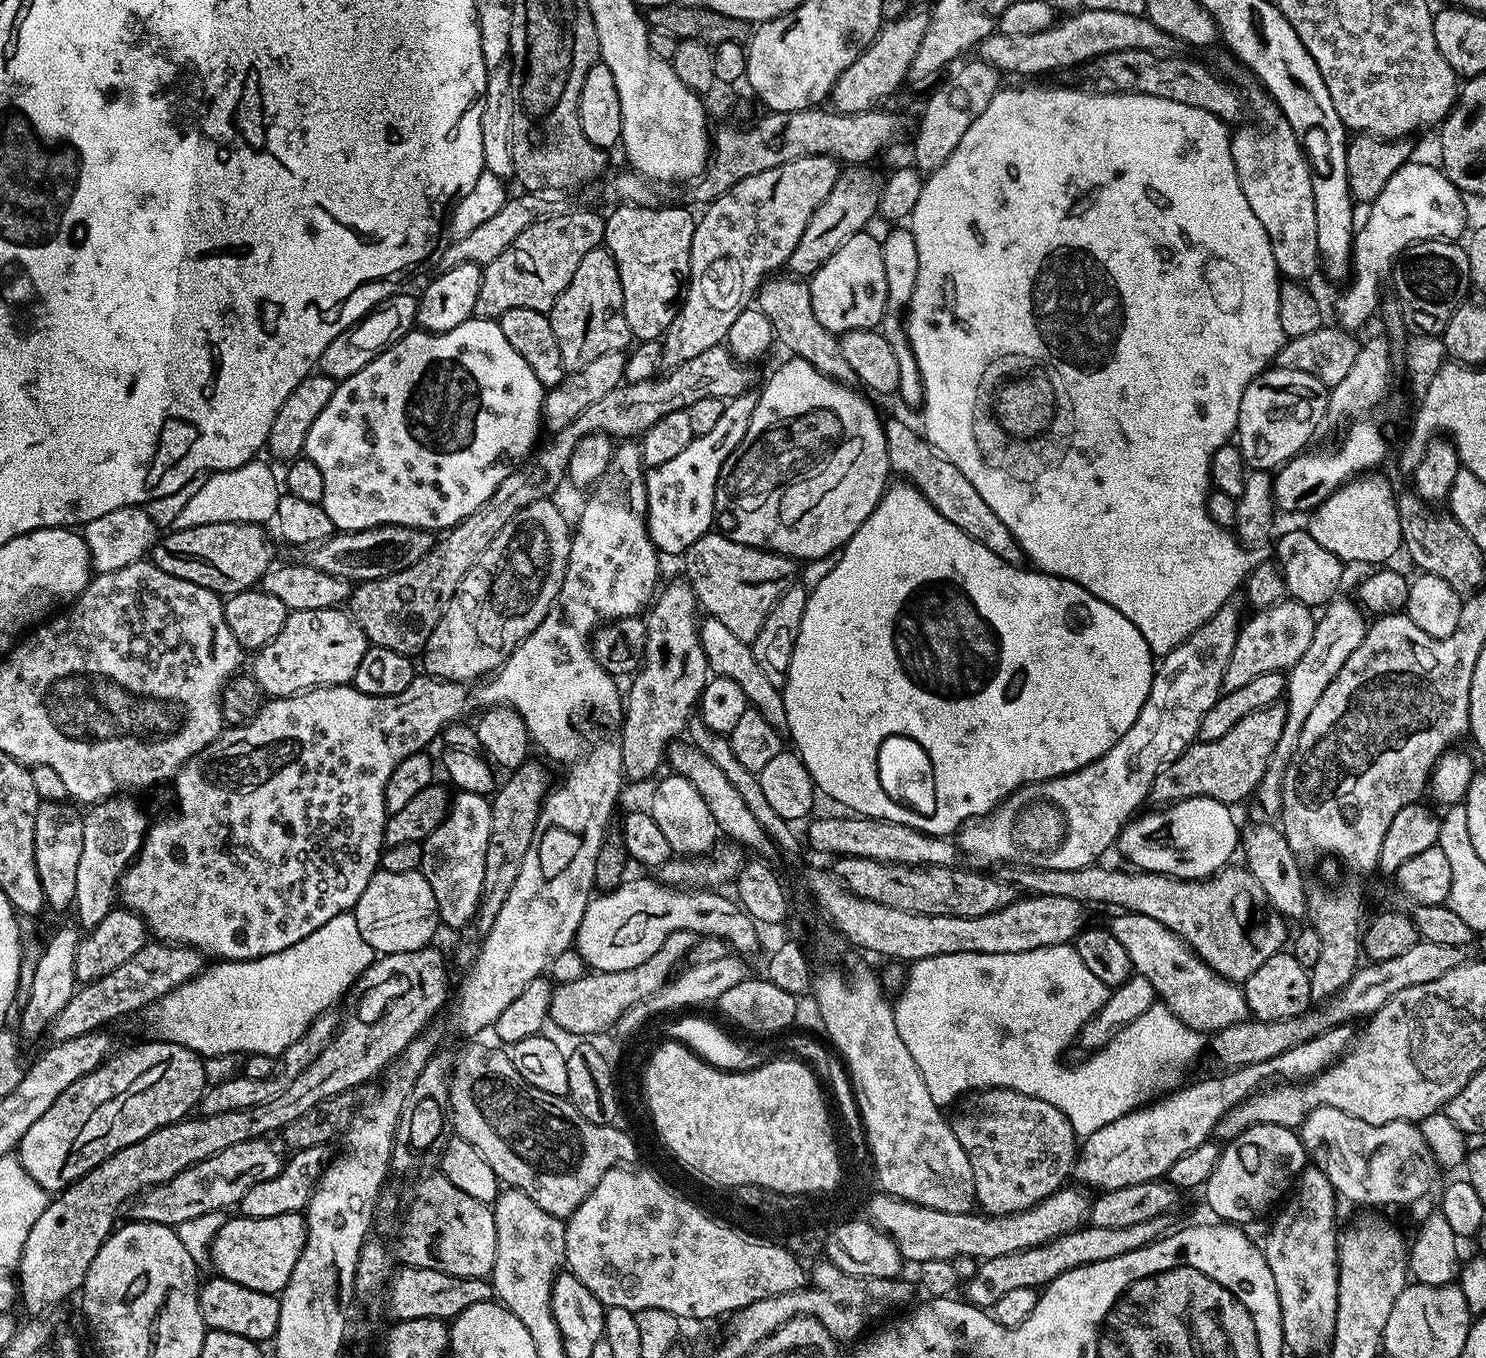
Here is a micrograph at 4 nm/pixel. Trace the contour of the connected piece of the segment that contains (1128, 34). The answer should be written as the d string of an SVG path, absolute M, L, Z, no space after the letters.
M1084 8L1073 16L1061 19L1055 24L1051 24L1046 30L1038 30L1038 34L1002 34L999 30L987 36L981 42L978 49L979 59L982 59L994 66L1002 74L1008 72L1012 76L1024 76L1020 78L1044 78L1047 72L1060 72L1063 68L1076 68L1087 65L1096 59L1097 56L1105 56L1118 50L1168 50L1173 47L1174 41L1171 36L1167 36L1154 22L1148 20L1147 15L1141 14L1121 14L1118 10L1090 10Z

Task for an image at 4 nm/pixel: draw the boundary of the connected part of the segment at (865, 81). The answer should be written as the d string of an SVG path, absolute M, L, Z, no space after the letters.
M927 11L908 12L897 20L889 19L864 53L853 64L846 66L838 82L834 82L831 107L837 112L861 112L881 107L884 99L894 95L903 86L904 79L909 79L914 54L918 54L918 46L922 46L922 34L926 34L929 19Z

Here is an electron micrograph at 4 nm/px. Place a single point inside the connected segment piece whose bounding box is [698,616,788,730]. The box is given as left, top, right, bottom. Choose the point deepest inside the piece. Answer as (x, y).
(727, 656)

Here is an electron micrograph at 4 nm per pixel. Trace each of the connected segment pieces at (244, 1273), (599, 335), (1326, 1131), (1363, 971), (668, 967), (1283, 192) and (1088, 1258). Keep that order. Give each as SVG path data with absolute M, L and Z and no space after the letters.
M301 1213L278 1214L278 1218L250 1218L236 1214L228 1218L213 1238L210 1251L210 1264L216 1267L219 1275L225 1276L230 1282L238 1282L242 1286L250 1286L250 1290L279 1294L284 1291L286 1282L290 1282L290 1274L294 1274L294 1262L302 1254L306 1246L306 1230L308 1224Z
M601 246L590 250L590 254L578 262L578 270L574 270L570 286L566 286L554 302L550 319L554 338L558 338L558 351L568 372L582 370L582 366L594 362L594 358L601 354L624 352L633 343L634 337L624 313L618 266L607 248Z
M1322 1106L1305 1116L1298 1131L1311 1163L1323 1170L1343 1199L1345 1196L1356 1204L1412 1204L1422 1199L1436 1180L1438 1165L1434 1154L1430 1154L1419 1127L1411 1120L1371 1124L1354 1118L1354 1114L1342 1114L1342 1110L1334 1110L1334 1106Z
M1417 939L1410 950L1398 954L1398 958L1386 958L1365 963L1356 969L1355 974L1346 982L1340 992L1335 992L1330 999L1319 1006L1313 1006L1301 1016L1285 1020L1257 1020L1249 1018L1241 1024L1231 1024L1215 1033L1210 1040L1210 1052L1229 1069L1250 1066L1258 1062L1266 1062L1326 1030L1339 1024L1352 1024L1356 1020L1373 1016L1379 1008L1394 994L1406 990L1410 986L1422 986L1422 982L1434 982L1434 978L1442 978L1442 974L1450 974L1459 964L1465 963L1463 947L1442 946L1439 942Z
M678 930L670 934L670 938L666 938L666 942L662 942L662 946L658 946L658 950L654 950L654 954L646 958L646 962L642 962L639 966L630 966L630 970L613 972L592 970L582 978L578 978L578 982L556 984L550 998L549 1021L553 1025L556 1023L562 1031L569 1032L572 1036L580 1036L576 1038L592 1038L588 1036L596 1036L607 1028L615 1029L618 1018L622 1018L622 1014L626 1014L630 1006L638 1006L638 1002L650 998L650 994L657 992L672 979L697 939L695 932Z
M1256 90L1252 96L1252 104L1250 100L1250 108L1251 111L1252 108L1256 111L1256 124L1241 123L1231 133L1238 186L1242 194L1246 194L1246 202L1250 202L1254 218L1262 222L1266 238L1270 238L1270 250L1274 250L1274 262L1281 277L1304 282L1307 281L1307 276L1314 275L1320 268L1312 170L1308 166L1304 149L1300 146L1297 129L1290 126L1271 96Z
M1171 1215L1150 1218L1150 1222L1137 1222L1134 1226L1126 1226L1123 1230L1081 1226L1075 1232L1062 1234L1042 1246L1034 1246L1014 1254L1002 1254L1002 1258L979 1261L975 1265L976 1273L969 1280L967 1277L966 1280L966 1288L968 1284L967 1303L991 1310L998 1302L998 1298L1004 1297L1009 1290L1019 1290L1022 1286L1040 1290L1051 1280L1070 1270L1094 1262L1106 1262L1110 1258L1118 1258L1127 1252L1145 1248L1147 1244L1153 1244L1156 1240L1161 1239L1173 1227L1173 1225L1171 1226L1172 1219Z

